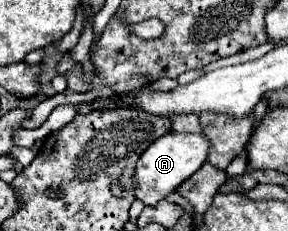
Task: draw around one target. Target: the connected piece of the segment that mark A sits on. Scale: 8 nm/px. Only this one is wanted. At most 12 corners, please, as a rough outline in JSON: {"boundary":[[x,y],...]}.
{"boundary":[[167,132],[137,160],[135,196],[151,206],[209,156],[203,134]]}

